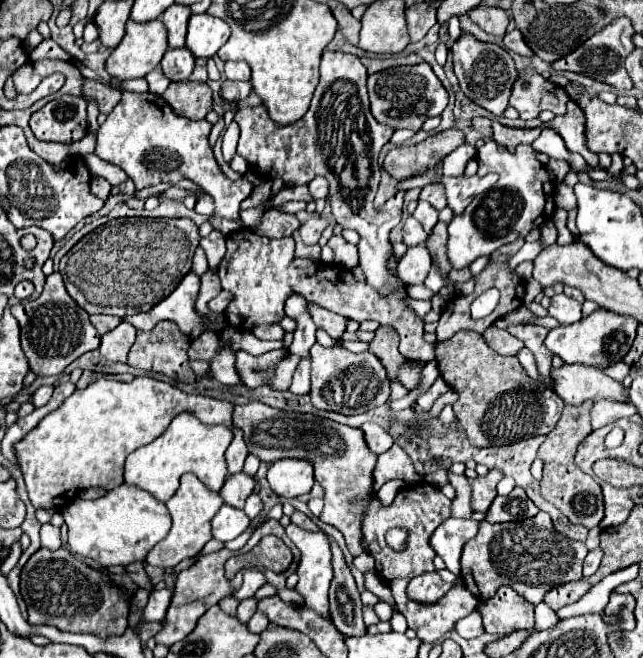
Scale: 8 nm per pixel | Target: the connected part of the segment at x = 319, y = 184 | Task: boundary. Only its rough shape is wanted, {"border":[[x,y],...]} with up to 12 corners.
{"border":[[318,176],[308,184],[314,200],[328,196],[328,180]]}

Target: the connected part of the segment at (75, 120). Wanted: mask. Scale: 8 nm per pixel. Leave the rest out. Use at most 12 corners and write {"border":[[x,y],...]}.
{"border":[[82,96],[52,100],[30,118],[38,140],[72,144],[88,132]]}

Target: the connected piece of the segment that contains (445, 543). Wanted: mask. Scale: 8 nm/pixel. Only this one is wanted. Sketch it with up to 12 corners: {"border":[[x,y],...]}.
{"border":[[448,518],[430,538],[446,568],[460,576],[460,554],[478,534],[476,520]]}

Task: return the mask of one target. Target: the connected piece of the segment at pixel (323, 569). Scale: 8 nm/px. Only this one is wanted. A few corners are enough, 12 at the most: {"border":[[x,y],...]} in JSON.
{"border":[[286,528],[300,548],[296,592],[328,618],[332,552],[324,532]]}

